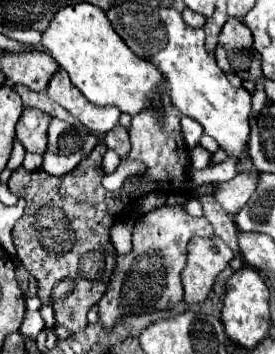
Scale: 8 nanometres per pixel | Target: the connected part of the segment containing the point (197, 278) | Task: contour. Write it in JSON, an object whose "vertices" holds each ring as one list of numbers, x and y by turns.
{"vertices":[[191,238,187,244,187,264,181,272,185,286,185,302,189,306,199,306,205,302,217,274,227,268,235,252,219,240,213,238]]}

